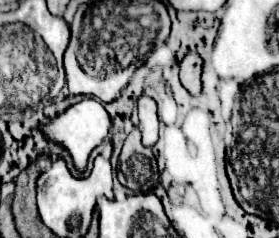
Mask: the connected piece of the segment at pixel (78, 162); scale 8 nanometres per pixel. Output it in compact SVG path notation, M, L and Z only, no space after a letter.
M84 98L76 104L72 104L70 108L66 108L61 114L49 118L47 124L41 124L43 134L48 134L50 142L60 144L70 154L74 168L78 172L86 170L86 162L90 158L90 152L102 144L102 140L108 136L110 128L112 128L114 120L112 116L106 112L104 104L96 98Z

